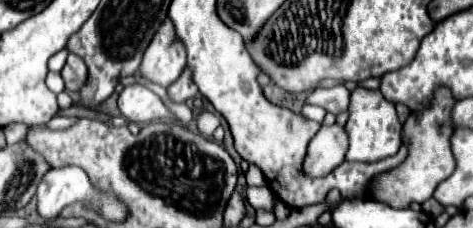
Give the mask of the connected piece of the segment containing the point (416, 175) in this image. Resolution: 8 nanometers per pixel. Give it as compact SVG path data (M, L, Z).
M437 87L433 93L433 103L419 111L411 113L403 123L403 135L407 137L407 159L385 173L379 173L371 181L371 198L381 203L387 203L393 209L409 209L413 201L423 203L433 197L439 181L449 177L455 169L455 157L451 151L451 135L455 125L451 121L451 109L457 103L447 87Z

